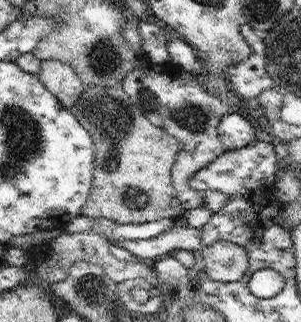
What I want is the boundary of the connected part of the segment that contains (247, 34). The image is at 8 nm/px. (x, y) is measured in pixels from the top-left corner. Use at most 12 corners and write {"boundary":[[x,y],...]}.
{"boundary":[[240,32],[252,54],[229,65],[234,92],[246,100],[279,86],[266,70],[264,38]]}

